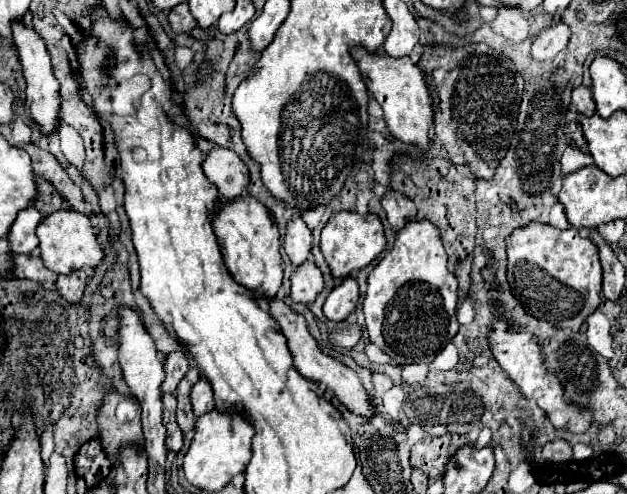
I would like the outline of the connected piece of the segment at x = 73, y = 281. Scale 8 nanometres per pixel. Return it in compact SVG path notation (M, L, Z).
M77 269L71 275L59 275L57 291L69 303L79 303L83 297L83 291L87 287L87 281L89 281L89 273L85 269Z

